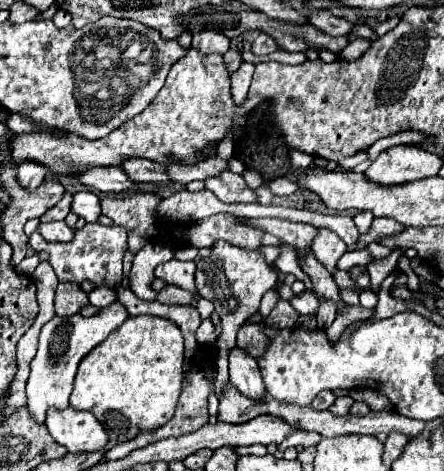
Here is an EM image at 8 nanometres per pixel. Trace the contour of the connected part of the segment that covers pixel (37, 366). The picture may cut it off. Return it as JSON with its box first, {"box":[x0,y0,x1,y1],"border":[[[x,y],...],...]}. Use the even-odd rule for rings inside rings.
{"box":[27,300,129,424],"border":[[[115,300],[113,304],[101,308],[97,314],[93,314],[89,318],[81,316],[81,314],[73,314],[67,318],[55,316],[41,328],[39,350],[31,362],[31,374],[27,380],[27,408],[37,424],[45,424],[49,408],[57,408],[57,410],[69,408],[69,396],[73,390],[75,372],[77,372],[79,362],[83,360],[85,354],[89,354],[95,346],[99,346],[113,330],[117,330],[125,322],[127,316],[129,316],[127,308],[119,300]],[[57,334],[61,336],[63,346],[65,346],[61,354],[55,354],[51,350],[51,342]]]}

